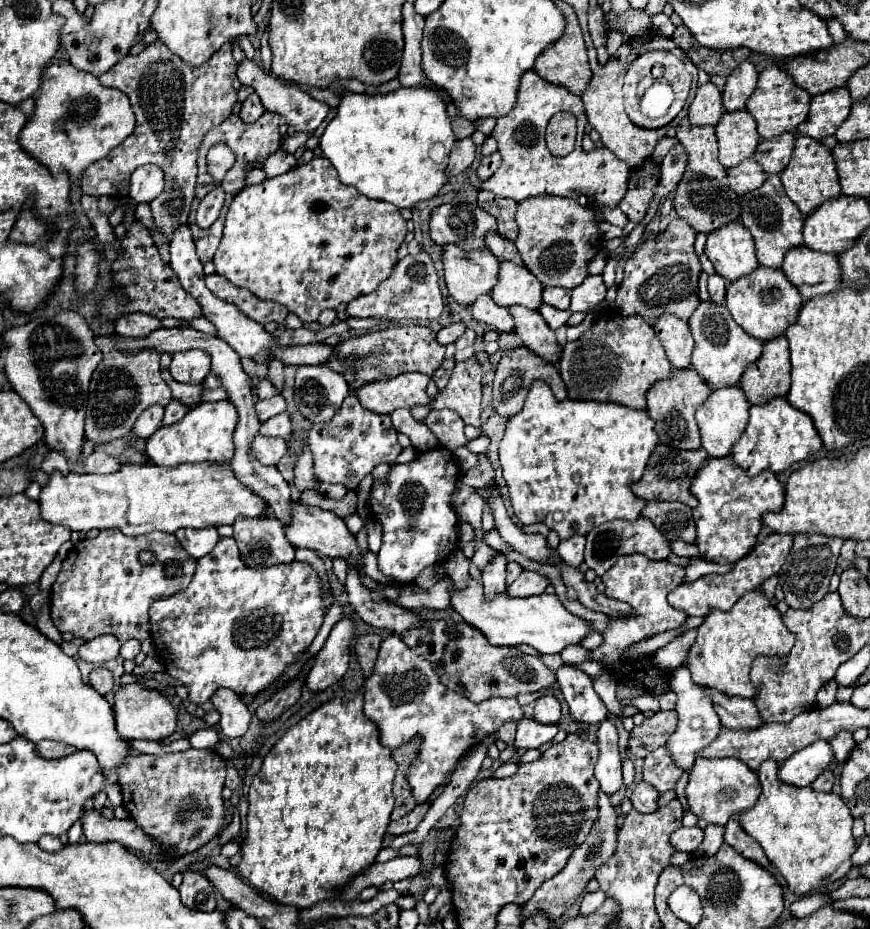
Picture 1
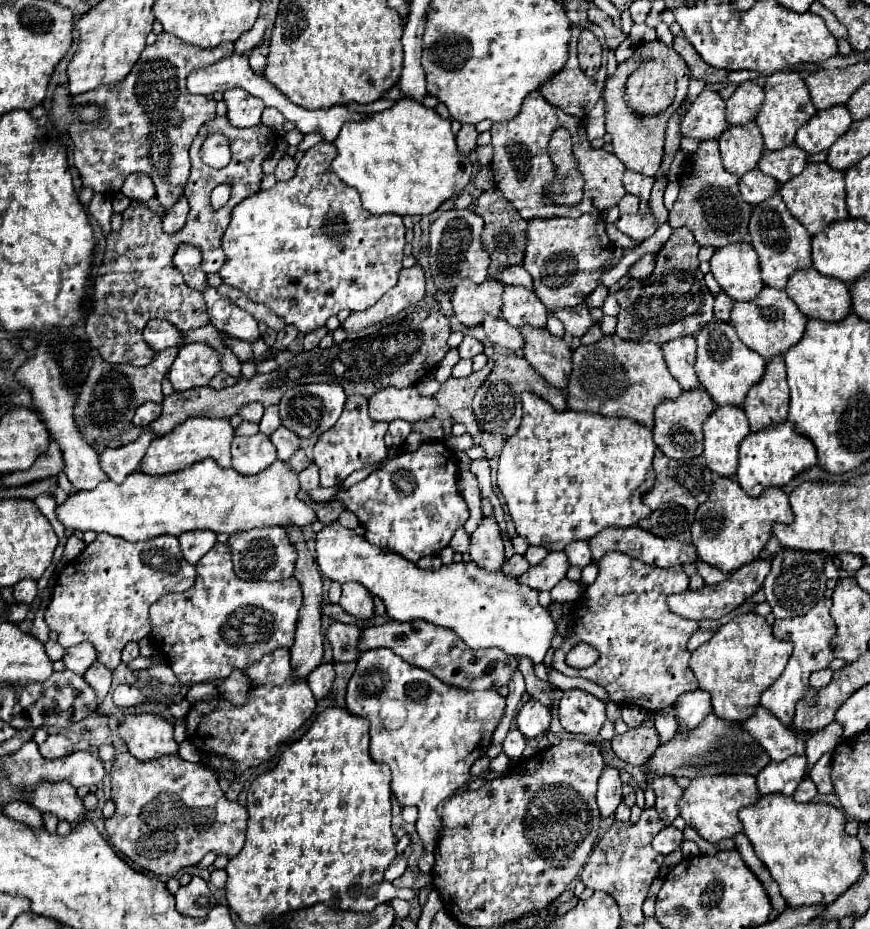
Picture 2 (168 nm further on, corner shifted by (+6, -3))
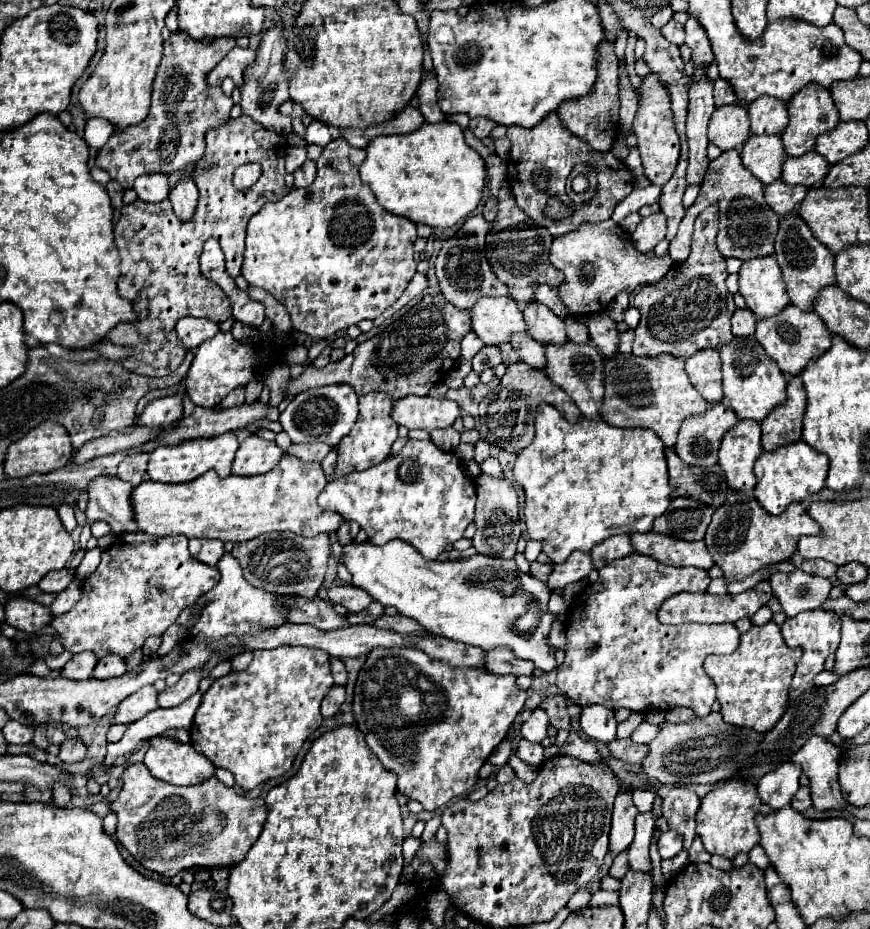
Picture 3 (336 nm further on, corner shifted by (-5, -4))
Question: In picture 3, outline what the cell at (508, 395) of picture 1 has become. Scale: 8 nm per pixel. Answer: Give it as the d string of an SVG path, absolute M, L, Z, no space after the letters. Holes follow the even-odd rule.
M524 361L510 363L506 367L504 377L500 379L500 385L480 401L480 433L482 433L482 437L500 449L514 451L514 453L522 451L524 447L528 447L528 443L532 443L534 413L540 403L554 405L564 415L564 419L568 419L570 423L576 423L580 419L580 409L576 407L576 403L560 387L556 387L544 375L544 371L532 369Z

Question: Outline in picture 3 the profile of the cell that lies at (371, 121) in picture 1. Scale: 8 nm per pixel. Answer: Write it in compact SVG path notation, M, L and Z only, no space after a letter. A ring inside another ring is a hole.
M454 121L428 123L406 135L380 135L366 147L366 161L360 165L362 181L374 191L376 201L394 215L402 215L412 223L424 223L430 227L452 227L466 215L470 215L482 199L484 191L484 159L474 151L462 135L462 129Z

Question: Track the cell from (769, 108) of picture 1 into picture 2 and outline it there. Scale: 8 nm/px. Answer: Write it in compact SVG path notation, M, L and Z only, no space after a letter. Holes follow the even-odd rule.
M777 72L765 80L763 90L765 90L765 102L755 122L763 134L765 148L781 150L795 142L797 130L817 114L817 108L811 102L811 96L801 72Z

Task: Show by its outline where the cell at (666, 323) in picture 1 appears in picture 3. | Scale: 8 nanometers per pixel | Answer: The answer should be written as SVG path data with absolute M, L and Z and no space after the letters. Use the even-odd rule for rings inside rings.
M702 349L686 359L686 373L696 391L708 401L716 403L722 395L722 373L720 373L718 349Z

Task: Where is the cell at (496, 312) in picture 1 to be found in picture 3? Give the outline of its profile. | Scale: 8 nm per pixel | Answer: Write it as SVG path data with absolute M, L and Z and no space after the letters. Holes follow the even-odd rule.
M514 333L510 337L510 345L516 349L520 359L528 363L532 369L544 369L544 345L528 337L528 333Z

